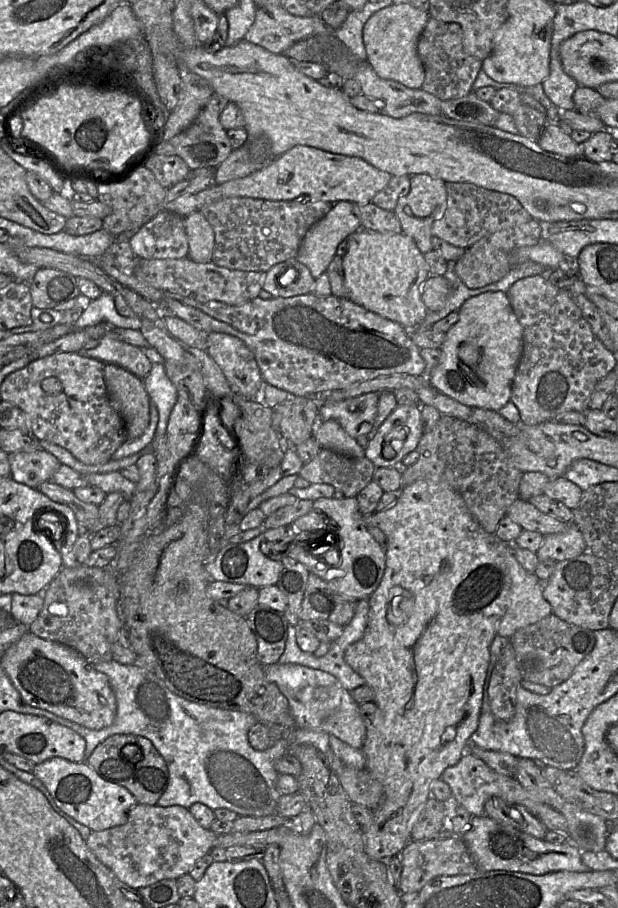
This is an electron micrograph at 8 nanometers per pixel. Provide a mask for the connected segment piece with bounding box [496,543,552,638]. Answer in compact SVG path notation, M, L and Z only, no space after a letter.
M500 543L510 576L509 603L497 624L496 633L510 638L516 631L552 614L550 604L542 595L543 583L535 573L527 572L514 556L514 545Z

